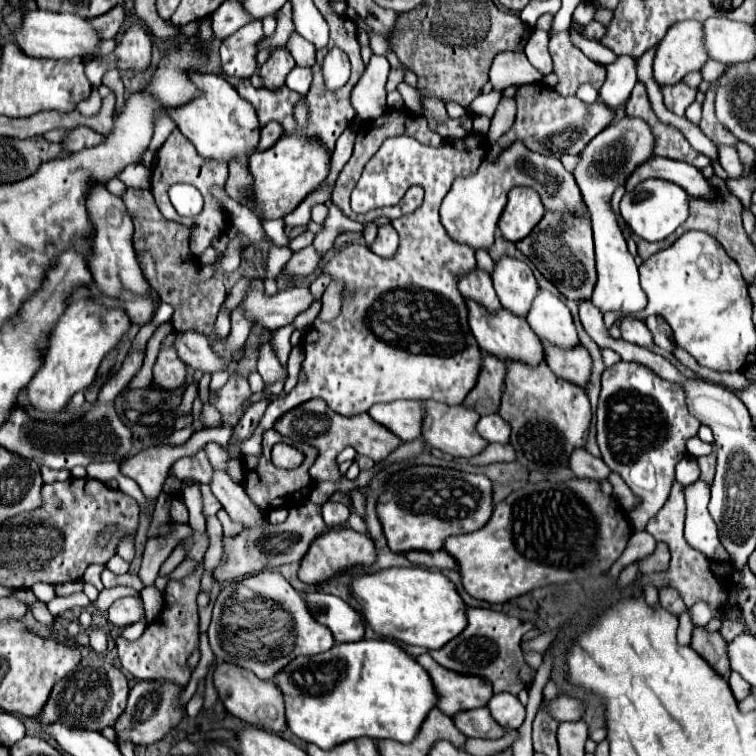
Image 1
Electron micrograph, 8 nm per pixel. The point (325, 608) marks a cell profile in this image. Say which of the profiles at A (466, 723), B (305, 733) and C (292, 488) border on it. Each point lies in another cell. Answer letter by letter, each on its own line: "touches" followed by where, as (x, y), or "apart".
A: apart
B: touches (349, 641)
C: apart

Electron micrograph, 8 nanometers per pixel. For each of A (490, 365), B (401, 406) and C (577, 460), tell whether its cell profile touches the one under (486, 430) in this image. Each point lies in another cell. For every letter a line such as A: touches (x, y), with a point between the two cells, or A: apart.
A: touches (488, 413)
B: apart
C: apart

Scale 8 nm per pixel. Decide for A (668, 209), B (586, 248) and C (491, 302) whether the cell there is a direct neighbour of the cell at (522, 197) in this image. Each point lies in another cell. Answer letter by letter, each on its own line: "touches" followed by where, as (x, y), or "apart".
A: apart
B: touches (532, 228)
C: apart

